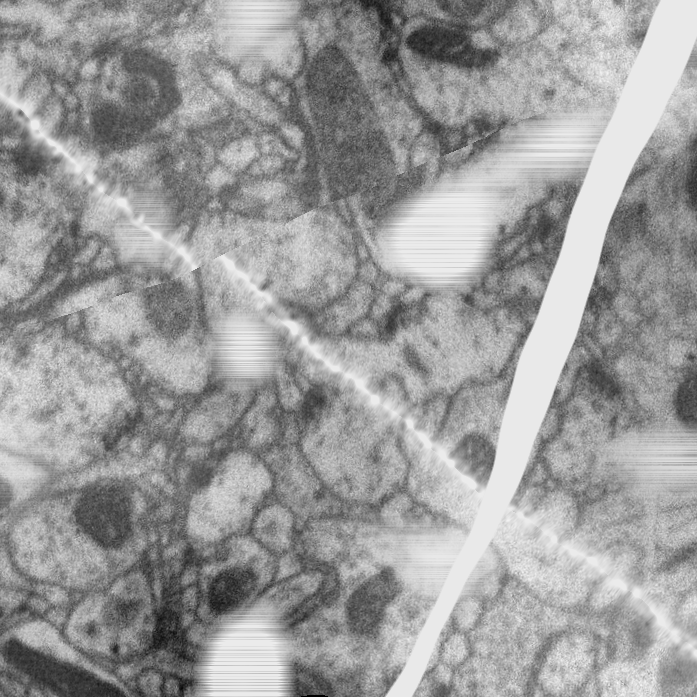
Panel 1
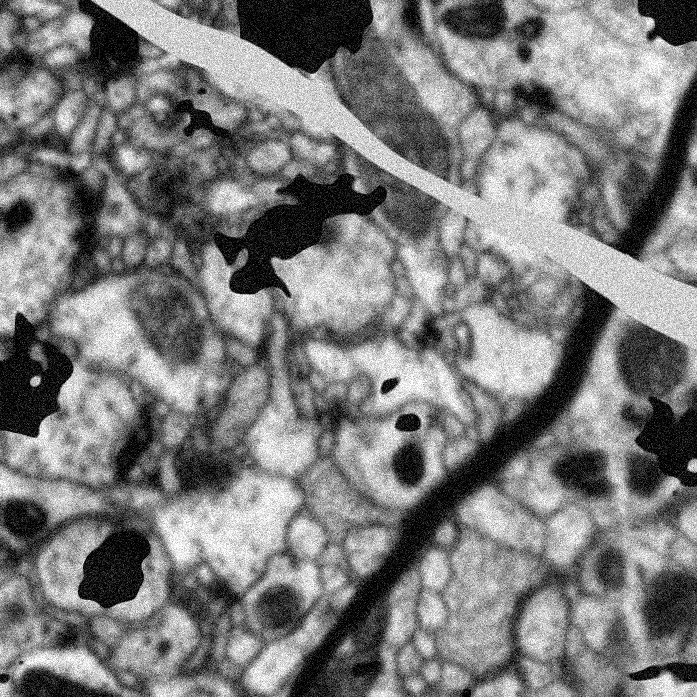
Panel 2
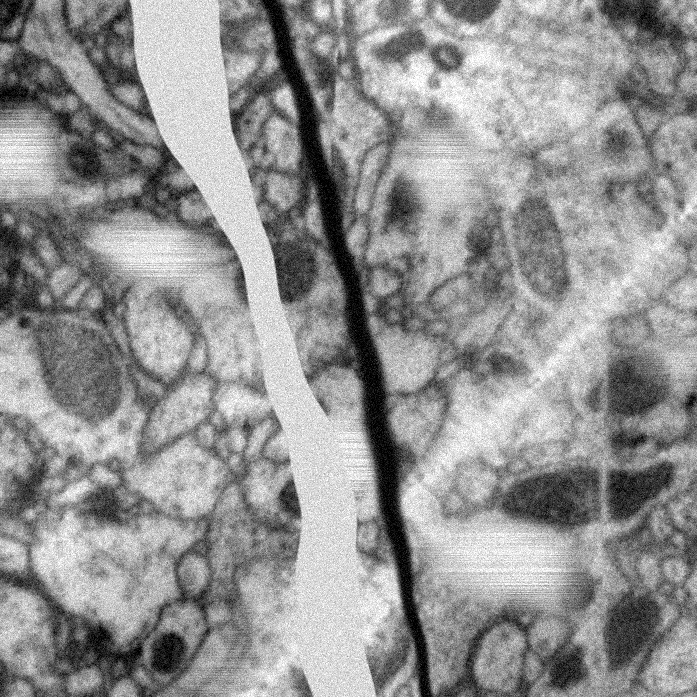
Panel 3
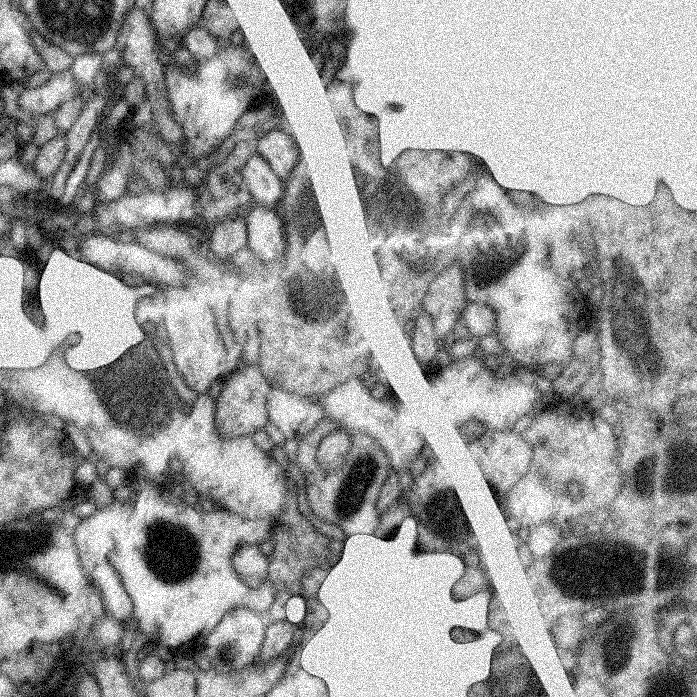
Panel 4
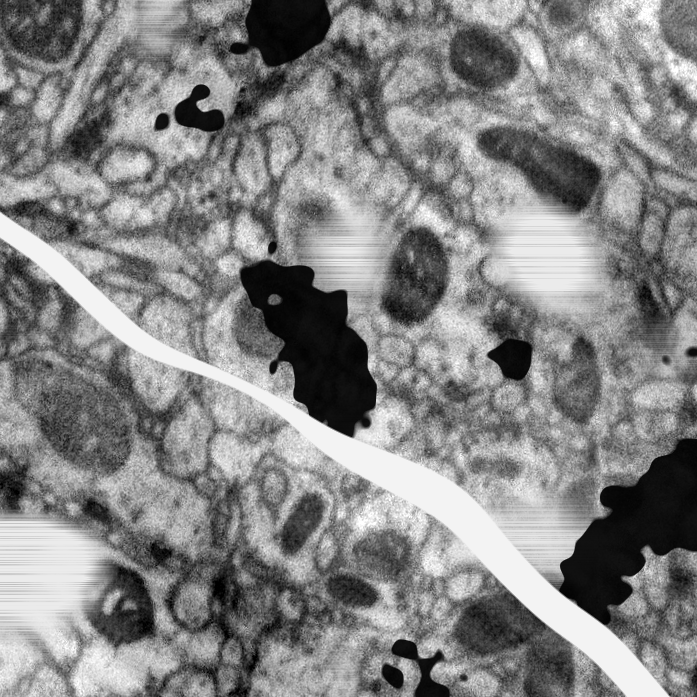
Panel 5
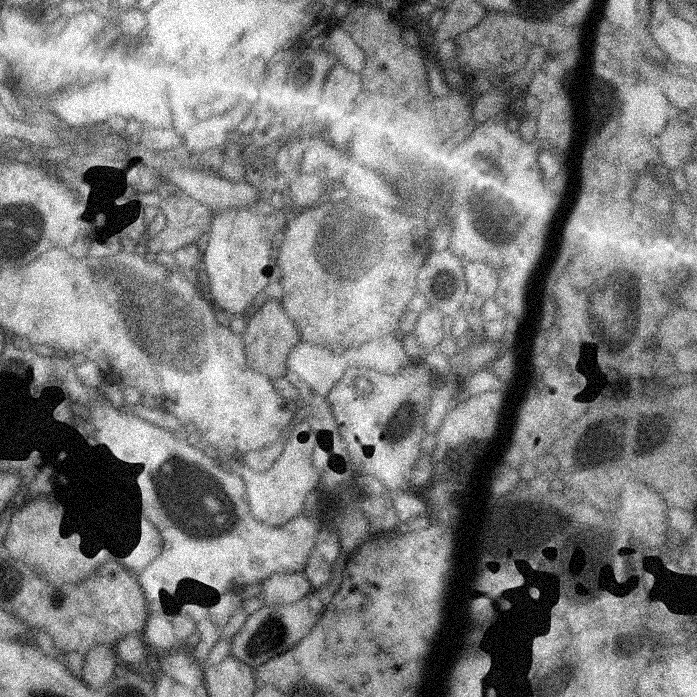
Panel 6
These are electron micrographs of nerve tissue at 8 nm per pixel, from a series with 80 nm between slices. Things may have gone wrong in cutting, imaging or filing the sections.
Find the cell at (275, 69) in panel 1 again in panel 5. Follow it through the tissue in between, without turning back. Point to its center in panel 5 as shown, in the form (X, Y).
(282, 148)

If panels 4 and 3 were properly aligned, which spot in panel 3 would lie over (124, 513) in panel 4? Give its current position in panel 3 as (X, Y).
(71, 503)

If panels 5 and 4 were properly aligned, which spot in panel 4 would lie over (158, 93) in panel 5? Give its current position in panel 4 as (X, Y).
(173, 92)

